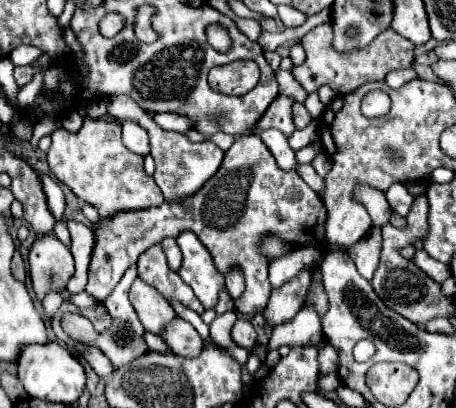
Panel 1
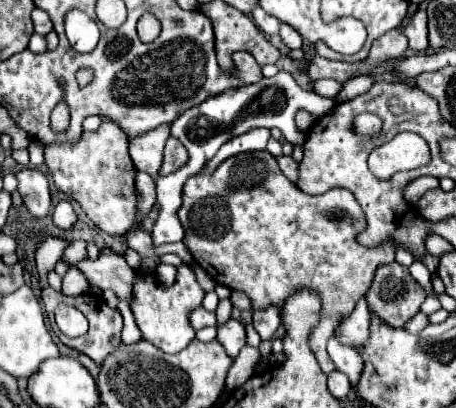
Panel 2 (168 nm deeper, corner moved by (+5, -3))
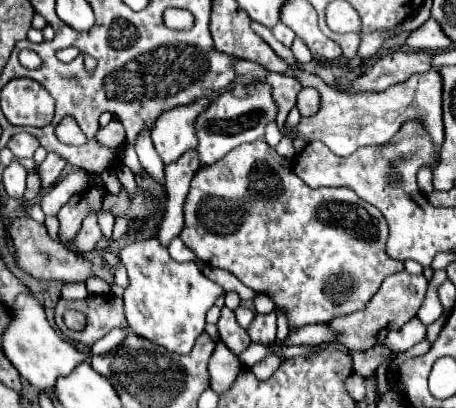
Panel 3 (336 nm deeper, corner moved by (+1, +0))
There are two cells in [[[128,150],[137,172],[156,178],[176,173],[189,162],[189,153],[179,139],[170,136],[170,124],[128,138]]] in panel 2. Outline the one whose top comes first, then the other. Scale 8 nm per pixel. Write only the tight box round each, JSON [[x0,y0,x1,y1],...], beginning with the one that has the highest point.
[[128,124,170,178],[158,136,189,176]]

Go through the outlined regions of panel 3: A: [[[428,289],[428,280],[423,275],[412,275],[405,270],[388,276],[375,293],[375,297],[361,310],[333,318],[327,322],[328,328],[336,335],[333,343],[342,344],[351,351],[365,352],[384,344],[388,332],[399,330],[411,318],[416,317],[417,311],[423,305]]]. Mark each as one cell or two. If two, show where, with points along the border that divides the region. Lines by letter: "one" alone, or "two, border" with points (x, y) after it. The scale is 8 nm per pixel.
A: one

